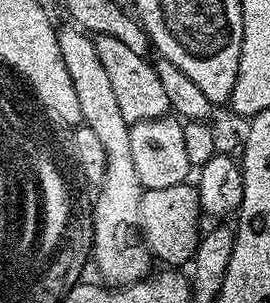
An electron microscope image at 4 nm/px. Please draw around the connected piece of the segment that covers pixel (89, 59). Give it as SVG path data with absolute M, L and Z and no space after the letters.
M68 27L57 35L59 51L63 55L63 67L71 75L75 96L79 98L79 111L84 125L95 131L103 143L107 155L107 167L96 194L93 206L93 256L92 264L97 264L101 272L100 280L109 287L130 285L150 276L151 254L144 243L139 228L141 224L141 194L139 175L135 175L135 162L131 159L131 139L128 121L119 112L119 102L107 79L107 71L95 51L95 40L83 29Z

